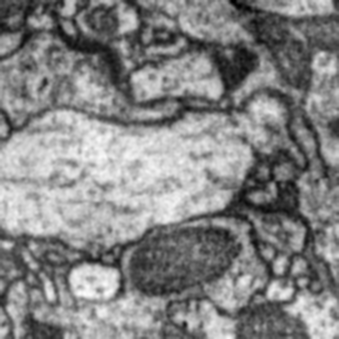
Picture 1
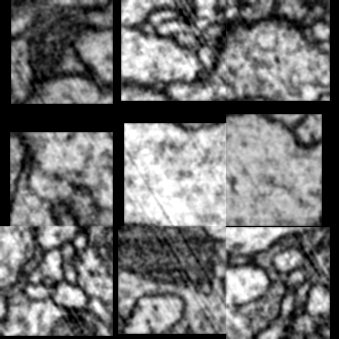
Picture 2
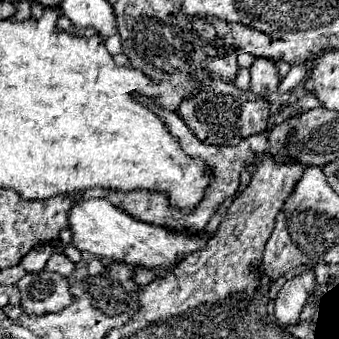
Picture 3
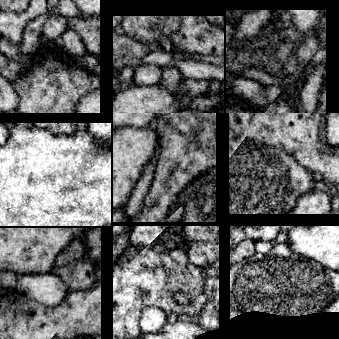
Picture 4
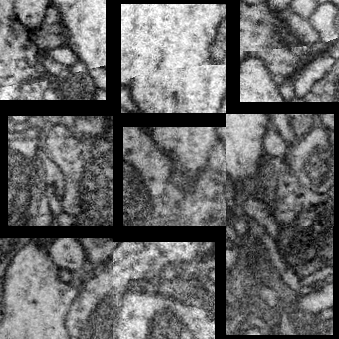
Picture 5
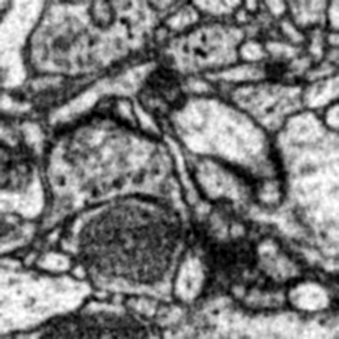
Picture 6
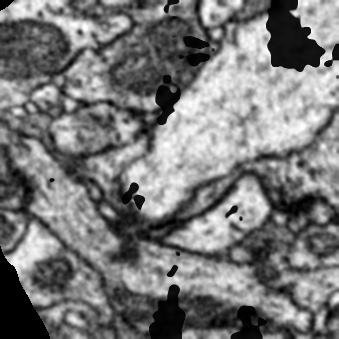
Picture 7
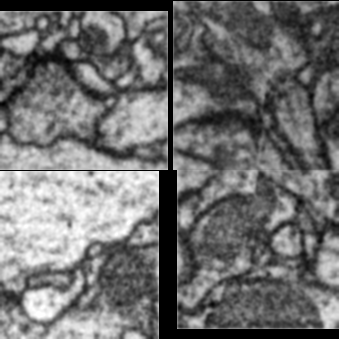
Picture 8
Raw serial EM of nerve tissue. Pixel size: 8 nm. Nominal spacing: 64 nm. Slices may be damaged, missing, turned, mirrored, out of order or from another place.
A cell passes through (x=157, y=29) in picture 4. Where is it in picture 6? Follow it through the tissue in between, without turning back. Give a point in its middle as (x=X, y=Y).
(x=187, y=17)

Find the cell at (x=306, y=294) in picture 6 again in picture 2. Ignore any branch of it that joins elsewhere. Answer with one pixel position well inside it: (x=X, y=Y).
(x=237, y=285)

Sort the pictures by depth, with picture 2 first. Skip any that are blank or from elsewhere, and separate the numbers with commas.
2, 1, 7, 3, 8, 5, 4, 6

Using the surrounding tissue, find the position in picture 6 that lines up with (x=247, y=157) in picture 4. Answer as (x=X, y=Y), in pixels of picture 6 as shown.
(x=124, y=218)

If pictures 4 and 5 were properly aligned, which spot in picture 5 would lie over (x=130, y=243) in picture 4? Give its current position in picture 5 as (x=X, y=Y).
(x=89, y=80)

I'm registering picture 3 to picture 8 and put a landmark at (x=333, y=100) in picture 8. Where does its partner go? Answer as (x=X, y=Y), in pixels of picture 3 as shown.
(x=283, y=242)

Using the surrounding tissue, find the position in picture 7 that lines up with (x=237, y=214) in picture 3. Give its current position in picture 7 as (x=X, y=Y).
(x=115, y=234)

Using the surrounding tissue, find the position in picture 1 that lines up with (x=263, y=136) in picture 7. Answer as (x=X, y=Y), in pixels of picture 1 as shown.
(x=93, y=142)

